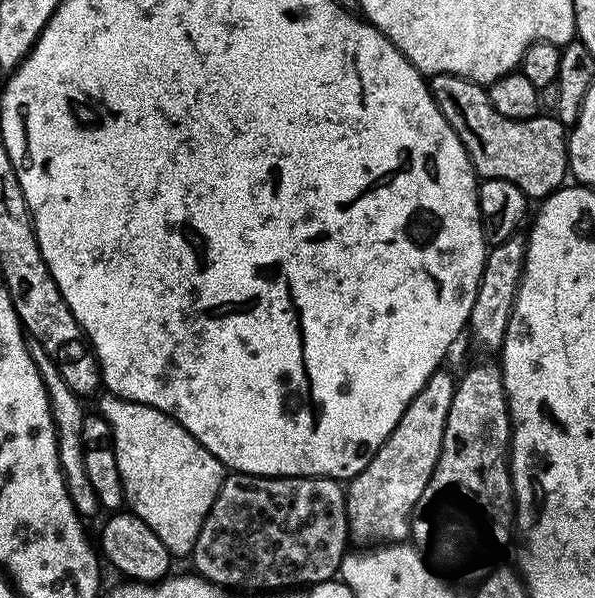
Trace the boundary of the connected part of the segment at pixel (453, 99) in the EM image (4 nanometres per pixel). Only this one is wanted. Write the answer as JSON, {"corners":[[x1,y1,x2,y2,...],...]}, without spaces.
{"corners":[[452,74,430,75,429,85,431,95,441,108,445,120,457,132,461,144,471,161,471,167,475,169,480,179,492,178,493,180,509,180,509,184,517,184,521,192,531,200,542,200,555,193,568,181,569,167,567,165,567,140,569,137,568,127,560,124,554,116,536,116,529,120,509,120,509,116,501,116,497,108,489,100,486,89,478,82,471,82,468,78,453,76]]}

